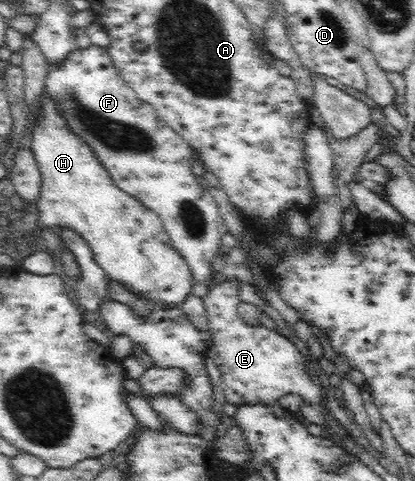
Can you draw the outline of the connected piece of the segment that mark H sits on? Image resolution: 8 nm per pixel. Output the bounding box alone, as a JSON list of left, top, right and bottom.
[28,92,194,308]

